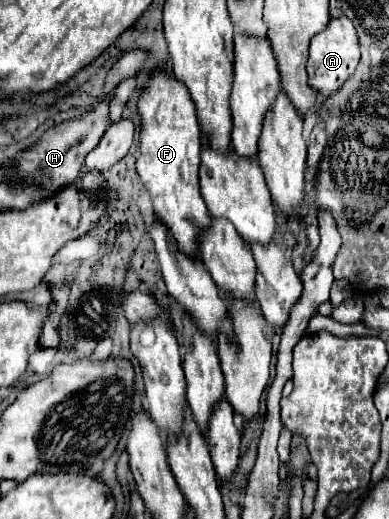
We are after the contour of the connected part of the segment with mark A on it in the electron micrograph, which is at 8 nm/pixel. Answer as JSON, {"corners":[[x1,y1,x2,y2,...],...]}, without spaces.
{"corners":[[348,17,332,19,328,23,328,27,322,33,318,33,310,43,310,59,308,59,308,65,306,65,308,85,322,99,328,99,354,73,358,61,360,61,360,47,358,47,358,37,356,37,356,29,354,29,352,21]]}

